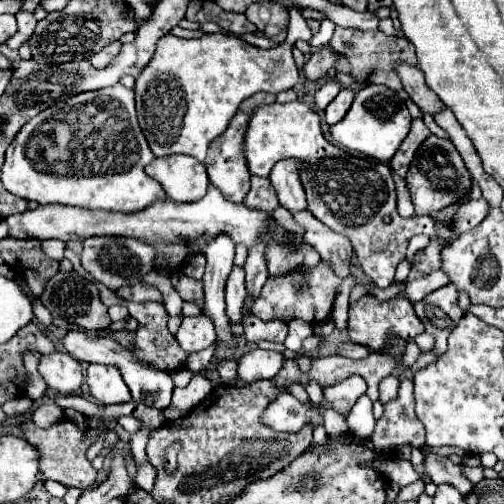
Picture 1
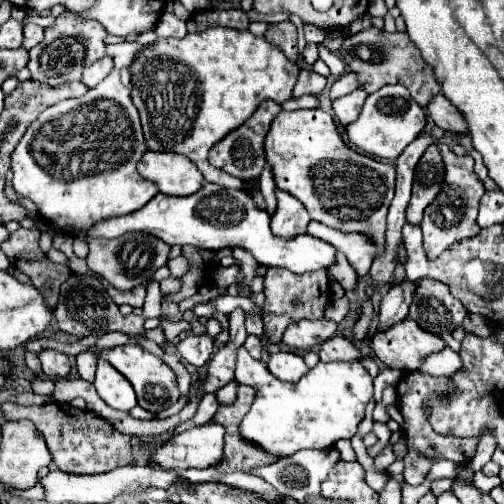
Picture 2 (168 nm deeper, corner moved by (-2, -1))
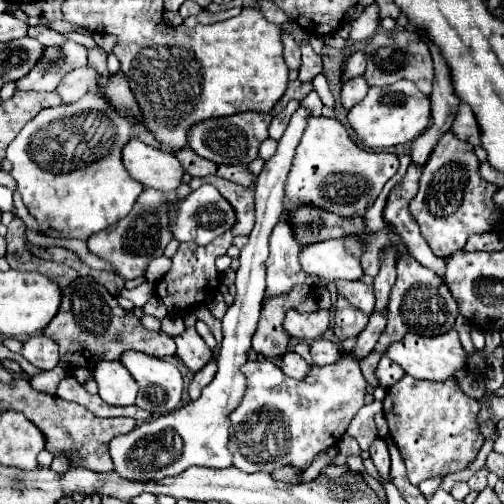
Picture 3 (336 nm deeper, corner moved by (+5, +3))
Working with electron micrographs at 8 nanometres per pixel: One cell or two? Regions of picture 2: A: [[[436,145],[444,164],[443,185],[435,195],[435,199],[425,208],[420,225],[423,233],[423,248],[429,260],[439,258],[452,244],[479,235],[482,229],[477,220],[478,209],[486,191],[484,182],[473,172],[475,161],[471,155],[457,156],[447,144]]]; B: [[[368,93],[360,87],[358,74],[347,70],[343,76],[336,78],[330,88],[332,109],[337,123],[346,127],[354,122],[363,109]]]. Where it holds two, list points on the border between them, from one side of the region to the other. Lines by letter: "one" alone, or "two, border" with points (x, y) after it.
A: one
B: two, border (360, 87), (346, 93), (332, 100)

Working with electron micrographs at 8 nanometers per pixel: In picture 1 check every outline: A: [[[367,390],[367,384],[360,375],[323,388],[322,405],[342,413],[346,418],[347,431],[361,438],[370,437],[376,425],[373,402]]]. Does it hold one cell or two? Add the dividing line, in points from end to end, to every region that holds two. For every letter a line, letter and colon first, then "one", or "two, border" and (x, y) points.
A: two, border (366, 393), (352, 405), (345, 417)

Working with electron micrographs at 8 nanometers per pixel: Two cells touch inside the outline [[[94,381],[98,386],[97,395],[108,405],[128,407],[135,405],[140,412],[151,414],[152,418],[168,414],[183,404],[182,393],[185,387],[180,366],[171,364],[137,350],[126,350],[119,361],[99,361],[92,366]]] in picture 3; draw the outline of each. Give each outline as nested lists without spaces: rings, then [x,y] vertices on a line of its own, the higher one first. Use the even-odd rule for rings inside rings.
[[[126,350],[119,358],[119,364],[122,364],[126,370],[136,380],[138,386],[138,395],[135,406],[140,412],[151,414],[152,418],[168,414],[171,410],[175,410],[183,404],[182,393],[185,387],[183,382],[183,373],[180,366],[171,364],[165,359],[159,359],[148,354],[138,352],[137,350]]]
[[[99,361],[92,366],[97,395],[108,405],[128,407],[135,405],[138,395],[136,380],[119,361]]]

